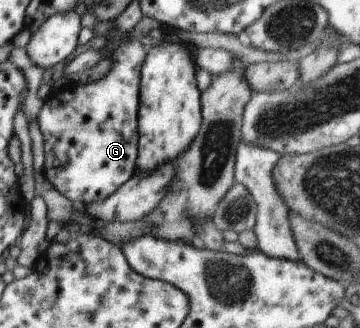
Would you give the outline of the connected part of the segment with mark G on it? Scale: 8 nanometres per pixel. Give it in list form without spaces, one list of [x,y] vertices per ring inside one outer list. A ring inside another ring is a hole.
[[[125,38],[110,42],[108,51],[113,54],[115,63],[111,72],[104,78],[84,85],[68,83],[55,88],[43,100],[37,122],[44,138],[44,175],[53,188],[75,205],[99,203],[112,195],[126,183],[136,168],[138,155],[138,108],[140,103],[140,80],[143,63],[147,58],[145,46],[137,42],[127,42]]]

